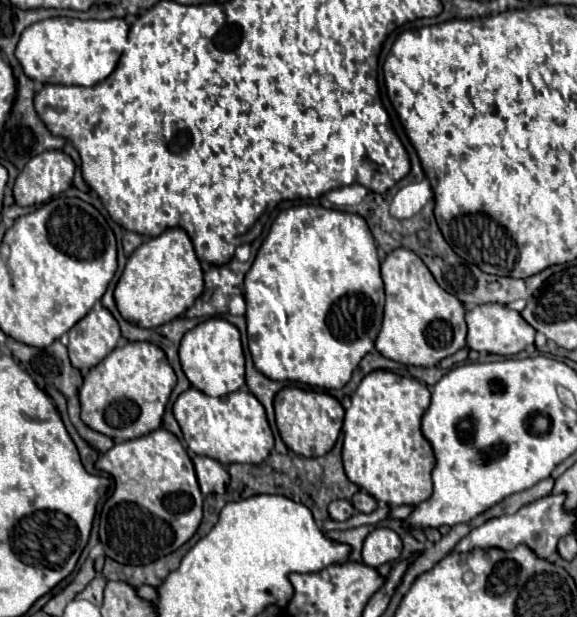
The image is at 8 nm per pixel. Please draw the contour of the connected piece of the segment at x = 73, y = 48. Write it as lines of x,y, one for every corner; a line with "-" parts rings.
48,18
40,20
22,32
16,46
16,58
28,78
44,84
74,84
94,86
108,78
128,38
128,24
122,18
110,20
74,20
74,18

